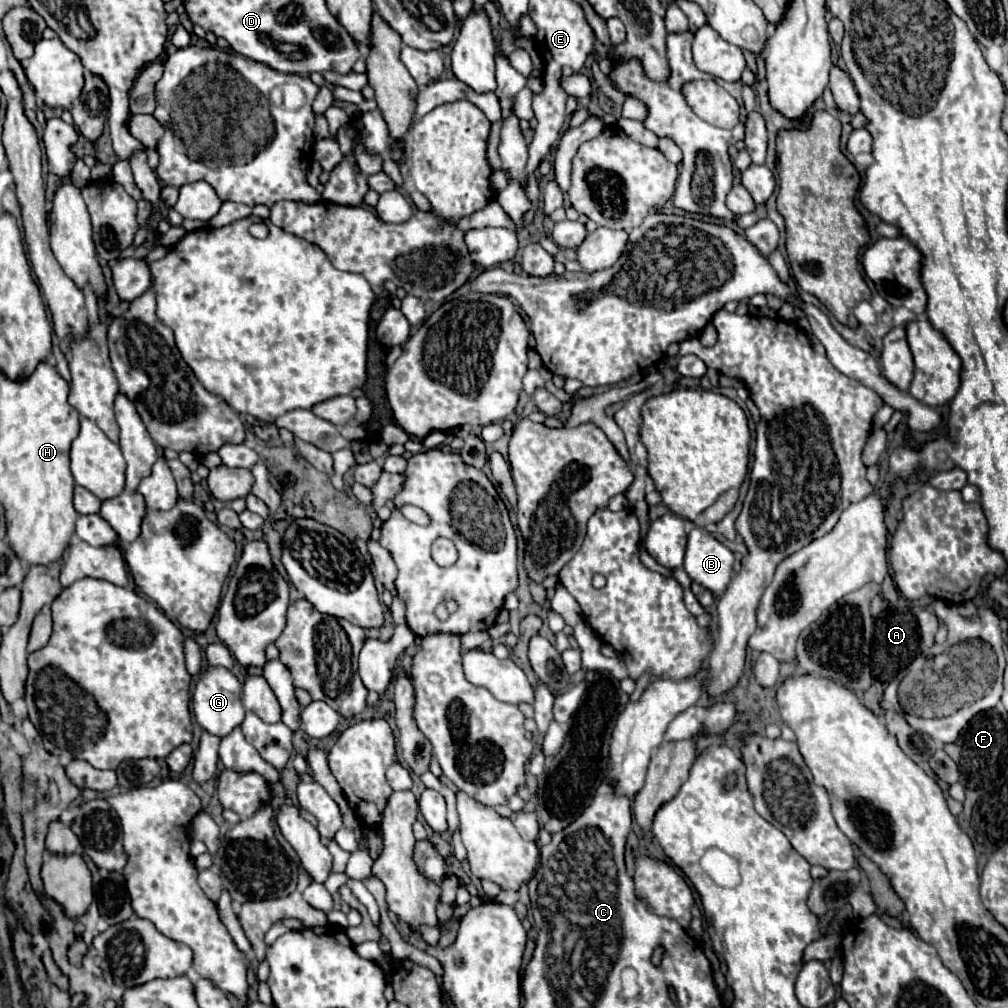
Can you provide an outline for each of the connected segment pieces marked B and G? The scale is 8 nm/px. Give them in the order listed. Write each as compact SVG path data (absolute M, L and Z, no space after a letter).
M694 527L688 535L684 571L692 581L710 589L716 597L724 593L730 583L734 567L734 553L720 543L706 529Z
M208 667L196 683L196 691L192 695L192 711L198 725L216 737L226 737L234 727L242 725L244 707L240 703L240 681L224 667Z

